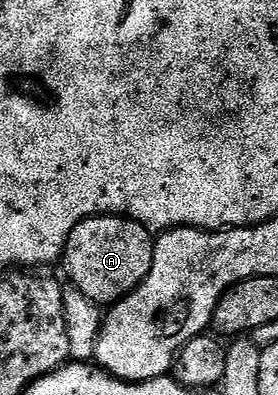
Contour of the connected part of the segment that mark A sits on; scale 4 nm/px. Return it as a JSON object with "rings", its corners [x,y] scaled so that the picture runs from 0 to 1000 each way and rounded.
{"rings":[[[353,544],[288,559],[234,618],[227,673],[248,689],[259,729],[367,777],[403,775],[500,729],[543,686],[558,600],[471,549]]]}

